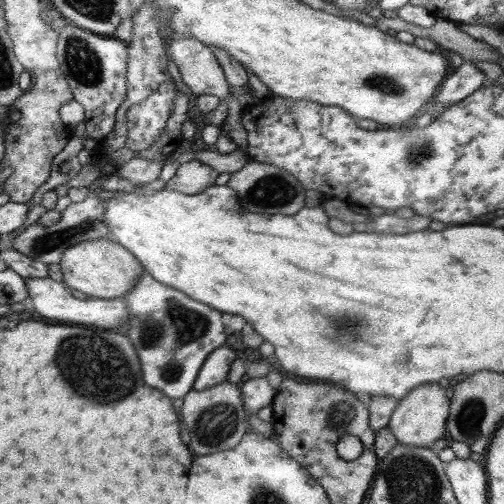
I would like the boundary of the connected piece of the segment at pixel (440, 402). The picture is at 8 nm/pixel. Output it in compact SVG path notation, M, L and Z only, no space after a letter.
M423 384L411 390L393 410L387 424L396 441L406 446L422 446L429 449L443 437L449 417L450 393L438 384Z

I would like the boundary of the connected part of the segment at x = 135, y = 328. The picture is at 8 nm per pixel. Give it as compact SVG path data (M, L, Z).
M144 272L124 296L128 325L122 329L132 340L144 372L144 382L170 398L184 398L193 389L207 356L227 340L222 313L187 294L158 282Z

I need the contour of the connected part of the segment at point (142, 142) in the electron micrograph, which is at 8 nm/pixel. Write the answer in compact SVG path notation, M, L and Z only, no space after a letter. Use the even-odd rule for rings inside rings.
M172 81L160 85L146 101L128 109L126 146L140 152L155 143L170 118L176 99L176 85Z

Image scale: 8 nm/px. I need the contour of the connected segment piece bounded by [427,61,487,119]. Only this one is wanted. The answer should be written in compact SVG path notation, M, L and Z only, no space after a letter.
M464 61L443 80L434 102L427 106L427 112L434 110L437 119L448 106L461 102L485 85L487 85L485 74L474 63Z

